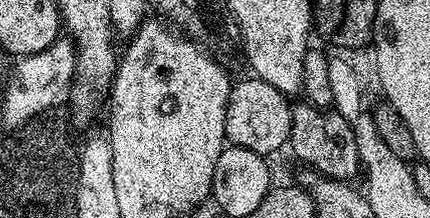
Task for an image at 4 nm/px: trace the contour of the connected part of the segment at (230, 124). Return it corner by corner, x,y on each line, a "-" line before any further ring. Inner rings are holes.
249,77
233,86
228,104
226,105
225,140
231,146
250,149
265,157
272,154
281,146
287,144
290,125
292,124
292,108
289,96
284,95
274,86
257,77

